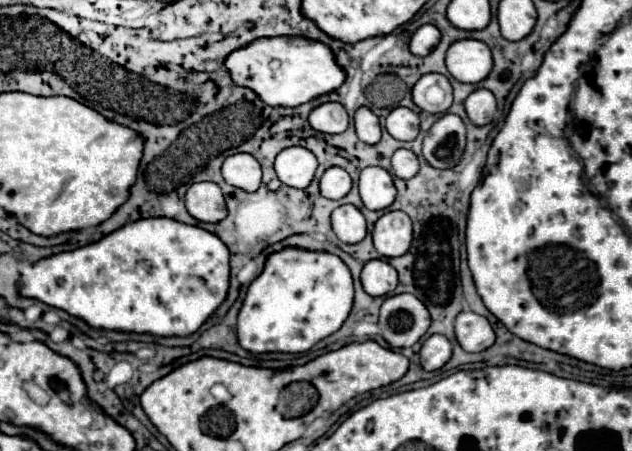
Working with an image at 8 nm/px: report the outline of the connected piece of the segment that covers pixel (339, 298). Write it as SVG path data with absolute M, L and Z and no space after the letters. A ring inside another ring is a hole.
M285 247L271 253L263 273L249 285L237 317L237 337L251 353L303 353L339 331L353 307L353 279L349 267L333 253Z

